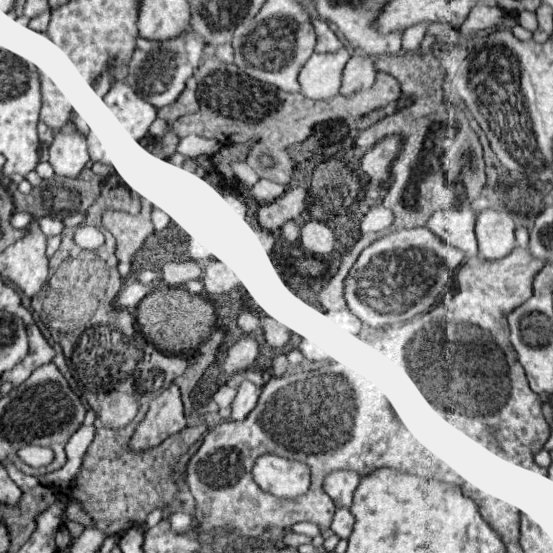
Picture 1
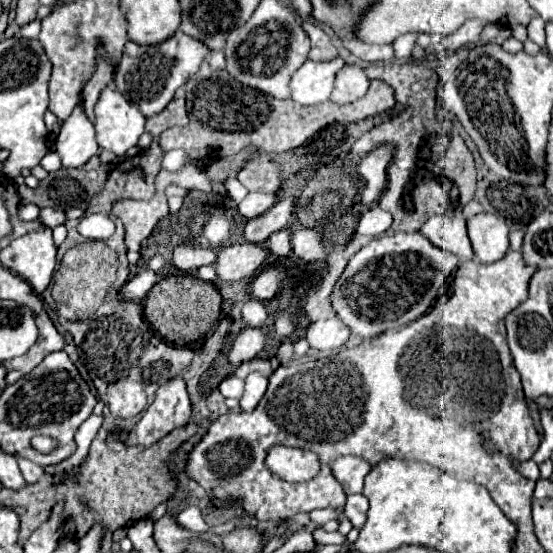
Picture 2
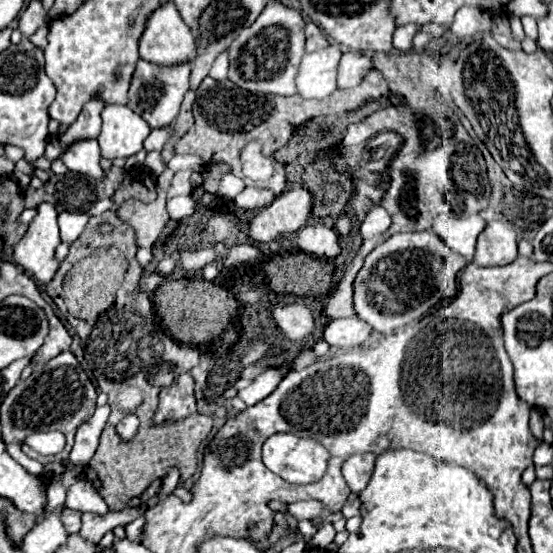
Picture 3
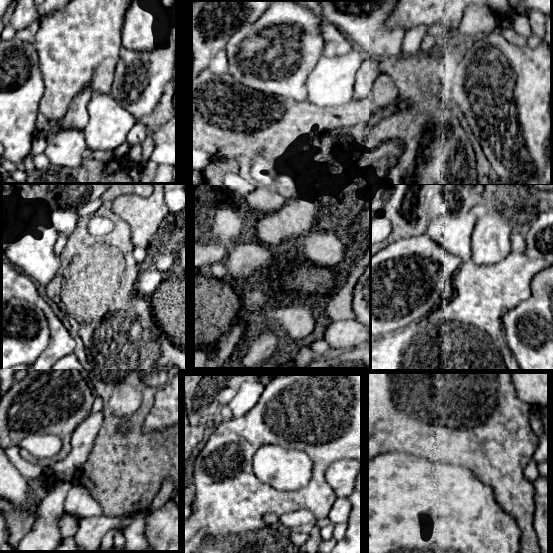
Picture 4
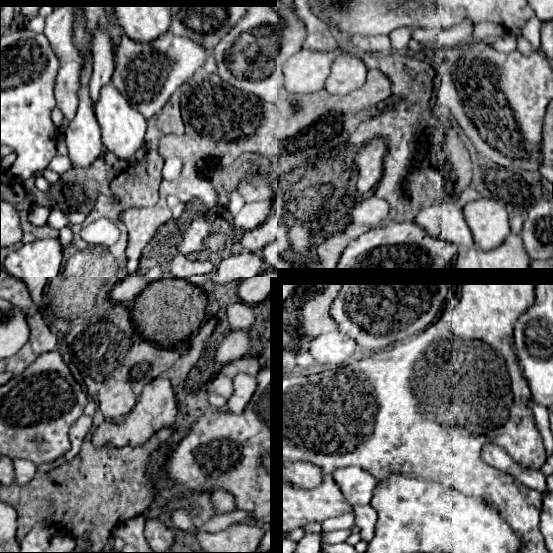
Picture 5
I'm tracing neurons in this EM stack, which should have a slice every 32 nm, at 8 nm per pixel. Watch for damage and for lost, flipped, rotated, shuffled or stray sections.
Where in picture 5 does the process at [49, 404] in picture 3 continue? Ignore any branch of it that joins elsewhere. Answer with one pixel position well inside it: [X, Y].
[29, 419]

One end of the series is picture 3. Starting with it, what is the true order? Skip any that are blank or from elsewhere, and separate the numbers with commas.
3, 4, 1, 2, 5

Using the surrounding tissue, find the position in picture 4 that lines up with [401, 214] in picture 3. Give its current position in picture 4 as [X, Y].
[402, 222]

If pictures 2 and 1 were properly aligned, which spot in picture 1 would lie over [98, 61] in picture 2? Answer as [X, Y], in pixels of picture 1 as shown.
[106, 52]

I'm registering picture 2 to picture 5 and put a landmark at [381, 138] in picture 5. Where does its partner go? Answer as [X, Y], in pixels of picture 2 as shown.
[384, 148]

